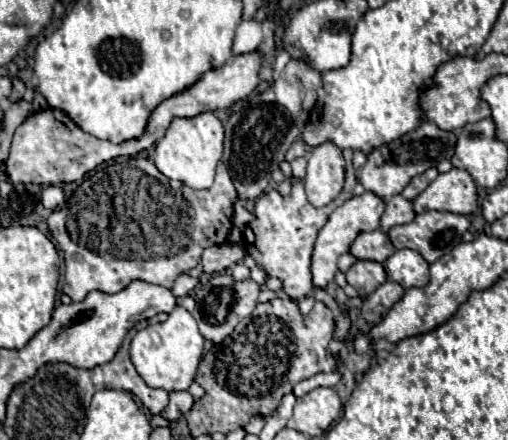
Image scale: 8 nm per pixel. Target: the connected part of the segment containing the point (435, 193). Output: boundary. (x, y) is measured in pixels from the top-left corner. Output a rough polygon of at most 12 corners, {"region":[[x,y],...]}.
{"region":[[463,169],[439,177],[413,201],[429,209],[477,213],[477,183]]}

